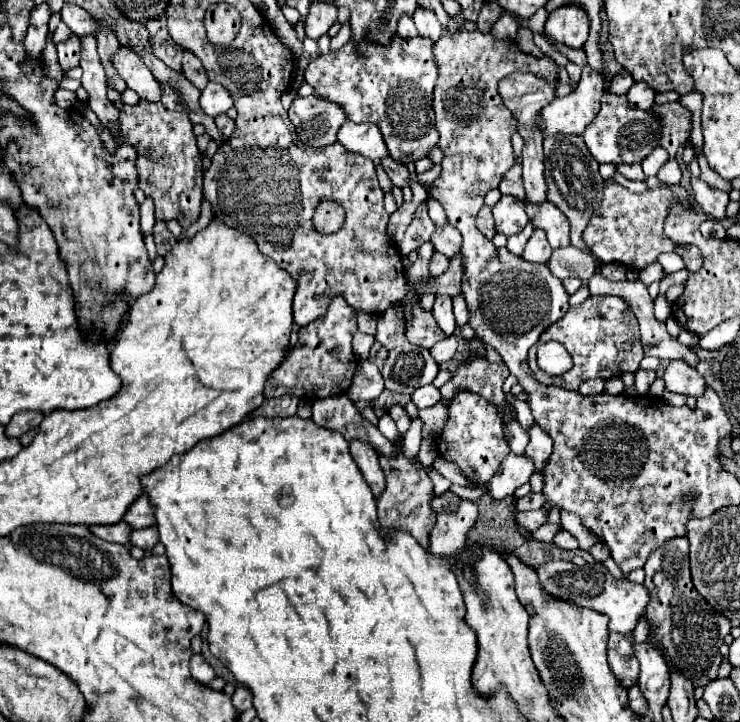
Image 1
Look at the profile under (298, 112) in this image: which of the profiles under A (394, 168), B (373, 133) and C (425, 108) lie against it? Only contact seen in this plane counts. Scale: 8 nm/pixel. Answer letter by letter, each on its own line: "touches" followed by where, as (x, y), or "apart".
A: apart
B: touches (338, 128)
C: touches (333, 102)

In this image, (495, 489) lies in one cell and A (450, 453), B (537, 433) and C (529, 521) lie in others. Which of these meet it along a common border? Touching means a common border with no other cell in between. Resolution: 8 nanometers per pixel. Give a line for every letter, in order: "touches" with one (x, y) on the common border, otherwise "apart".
A: touches (498, 468)
B: touches (532, 461)
C: apart

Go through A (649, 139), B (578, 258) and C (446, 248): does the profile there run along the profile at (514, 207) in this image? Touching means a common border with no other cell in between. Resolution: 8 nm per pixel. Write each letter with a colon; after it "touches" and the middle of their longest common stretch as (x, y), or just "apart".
A: apart
B: apart
C: apart

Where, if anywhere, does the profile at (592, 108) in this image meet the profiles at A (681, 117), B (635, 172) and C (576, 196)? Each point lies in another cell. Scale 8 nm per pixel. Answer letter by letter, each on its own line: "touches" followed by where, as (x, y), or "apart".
A: apart
B: apart
C: touches (563, 134)

